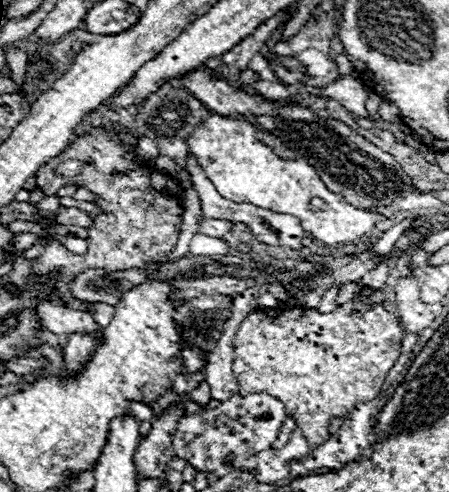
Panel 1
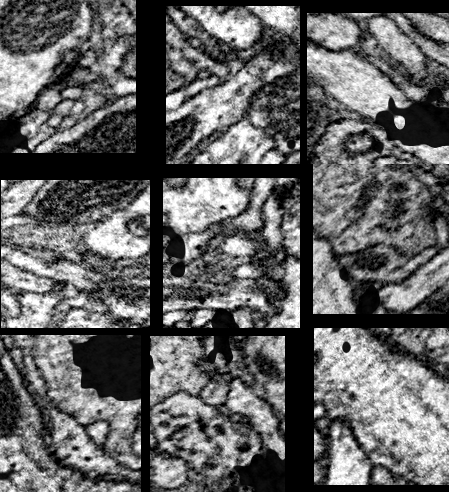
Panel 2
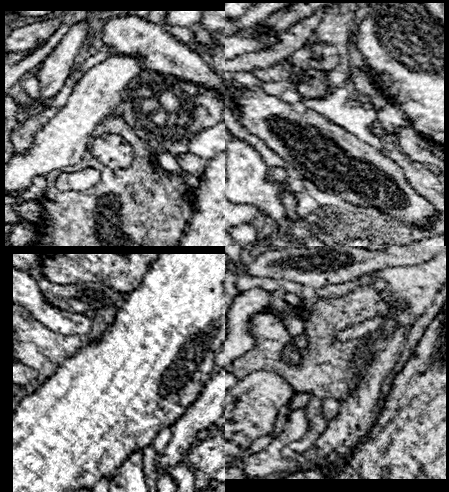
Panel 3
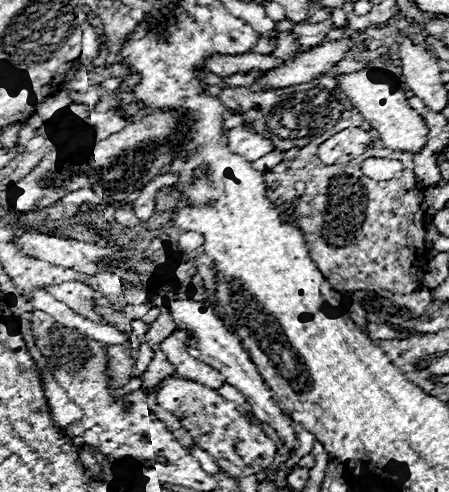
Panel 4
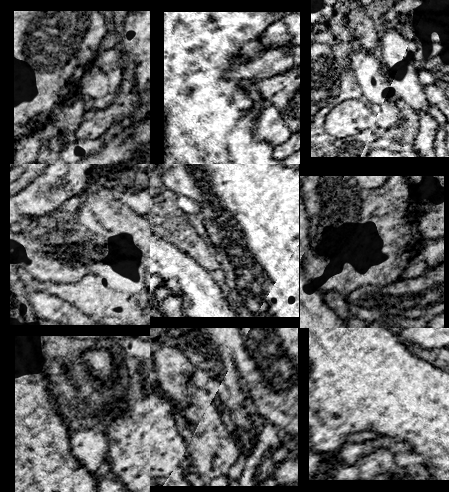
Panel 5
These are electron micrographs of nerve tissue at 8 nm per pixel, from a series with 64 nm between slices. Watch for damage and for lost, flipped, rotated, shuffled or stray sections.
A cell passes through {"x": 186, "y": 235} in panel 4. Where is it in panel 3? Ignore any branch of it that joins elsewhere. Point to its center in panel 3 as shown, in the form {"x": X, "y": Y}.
{"x": 247, "y": 234}

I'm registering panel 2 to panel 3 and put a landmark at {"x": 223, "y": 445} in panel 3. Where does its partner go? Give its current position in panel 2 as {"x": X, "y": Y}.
{"x": 224, "y": 437}

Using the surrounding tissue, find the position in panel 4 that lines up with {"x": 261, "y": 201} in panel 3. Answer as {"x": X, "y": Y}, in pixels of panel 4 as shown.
{"x": 181, "y": 213}

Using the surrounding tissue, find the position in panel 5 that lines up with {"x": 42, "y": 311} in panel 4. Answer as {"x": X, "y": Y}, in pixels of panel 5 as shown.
{"x": 56, "y": 317}

